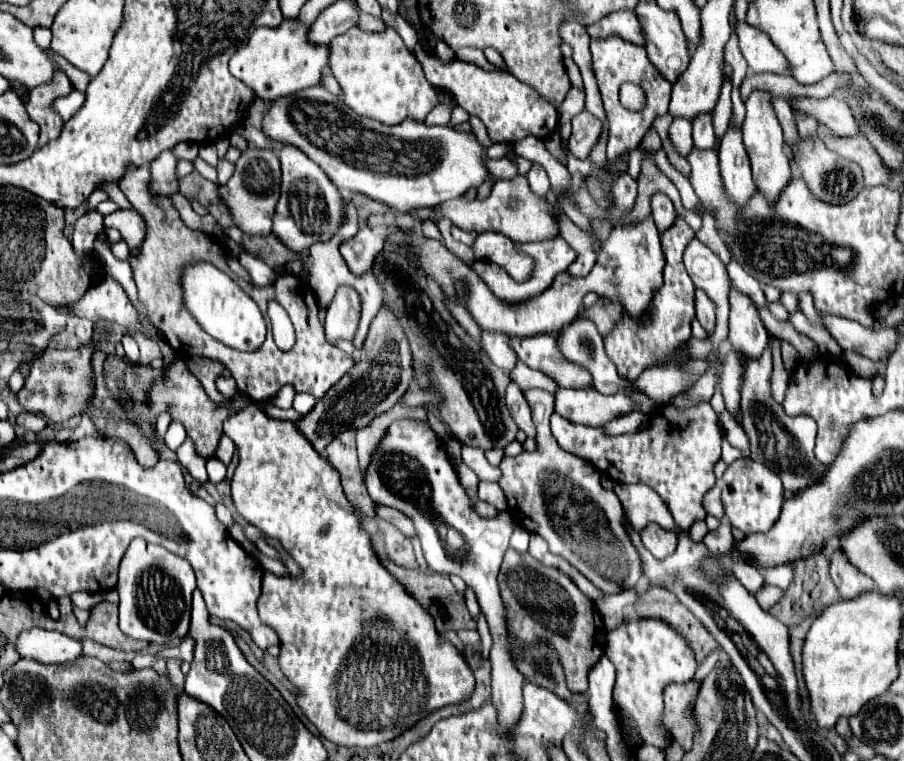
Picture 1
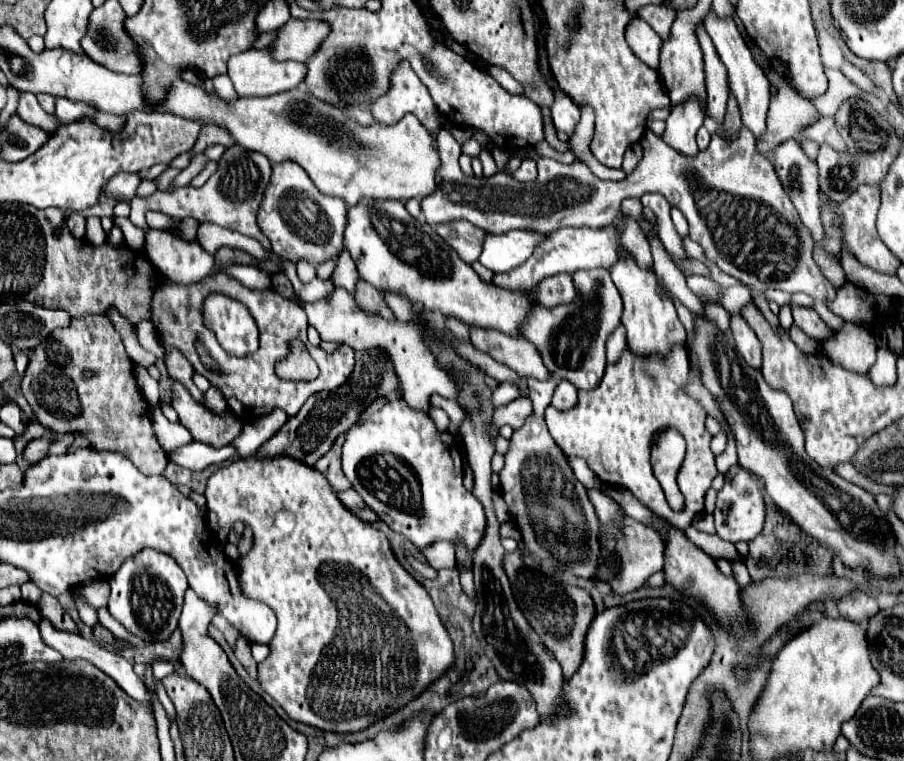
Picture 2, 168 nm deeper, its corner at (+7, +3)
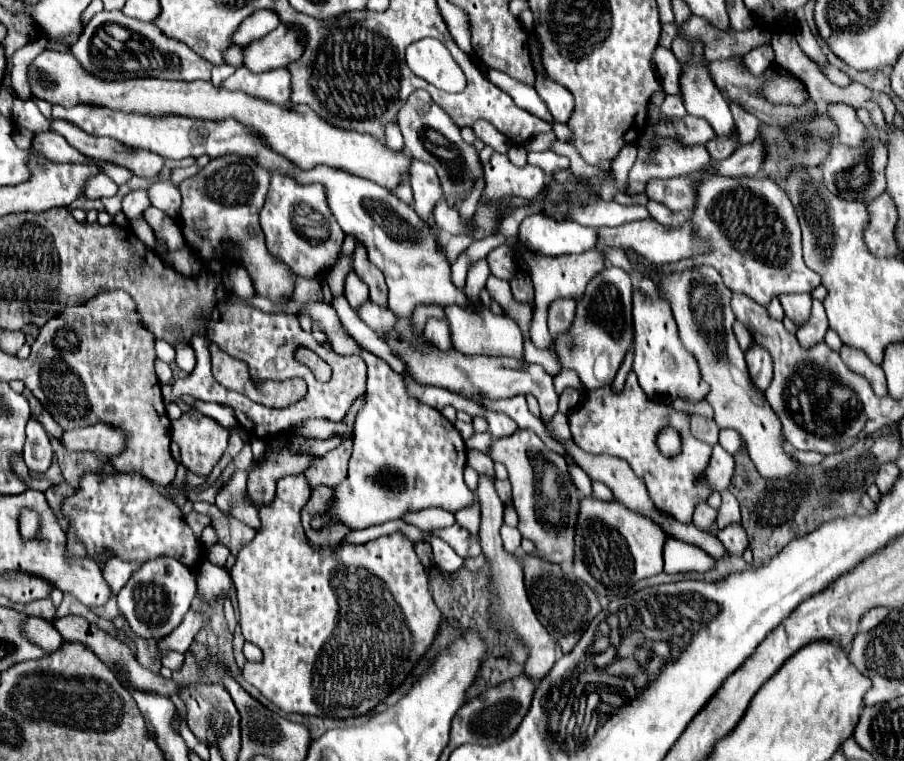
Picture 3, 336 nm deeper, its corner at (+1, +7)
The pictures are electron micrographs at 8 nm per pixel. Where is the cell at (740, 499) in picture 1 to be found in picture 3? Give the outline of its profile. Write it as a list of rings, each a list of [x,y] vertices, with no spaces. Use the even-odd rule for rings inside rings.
[[[733,524],[725,530],[721,530],[717,534],[717,538],[721,540],[721,544],[725,546],[725,552],[731,554],[731,556],[741,556],[749,544],[747,540],[747,534],[745,534],[745,528],[741,524]]]

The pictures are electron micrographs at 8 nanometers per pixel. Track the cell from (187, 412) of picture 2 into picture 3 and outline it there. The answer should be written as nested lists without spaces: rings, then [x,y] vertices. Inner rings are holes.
[[[185,412],[173,422],[171,438],[181,448],[183,466],[193,474],[209,476],[227,448],[229,430],[197,412]]]

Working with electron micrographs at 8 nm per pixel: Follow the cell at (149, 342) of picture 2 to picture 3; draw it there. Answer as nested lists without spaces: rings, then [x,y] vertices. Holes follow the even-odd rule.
[[[157,340],[155,350],[157,350],[157,358],[163,360],[163,362],[169,364],[169,362],[175,360],[175,350],[173,350],[173,346],[171,346],[169,342],[165,342],[165,340]]]

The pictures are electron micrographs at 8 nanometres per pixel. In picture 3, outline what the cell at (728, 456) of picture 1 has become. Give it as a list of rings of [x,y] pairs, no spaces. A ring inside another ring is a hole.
[[[721,430],[721,432],[719,432],[719,444],[721,444],[729,454],[735,454],[735,452],[741,448],[743,440],[741,440],[741,436],[739,436],[735,430]]]

